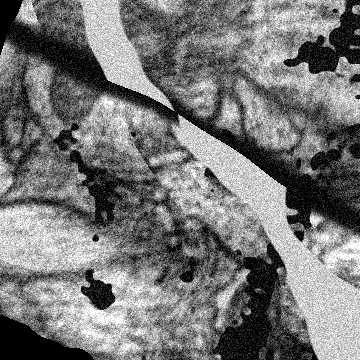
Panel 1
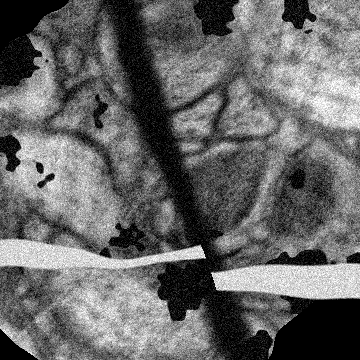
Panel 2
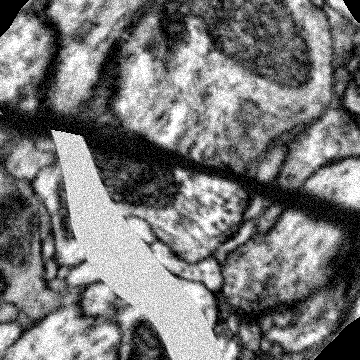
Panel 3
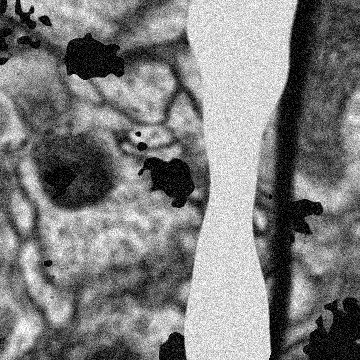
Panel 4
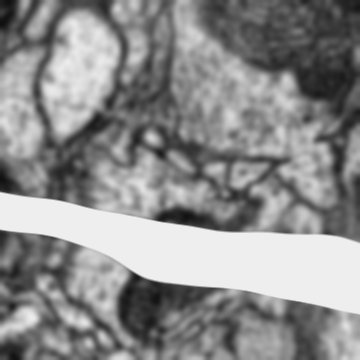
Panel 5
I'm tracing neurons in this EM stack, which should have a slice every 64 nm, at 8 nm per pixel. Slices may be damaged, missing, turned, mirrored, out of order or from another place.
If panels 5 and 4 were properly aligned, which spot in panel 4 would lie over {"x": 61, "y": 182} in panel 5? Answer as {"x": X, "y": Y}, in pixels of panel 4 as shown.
{"x": 129, "y": 293}

